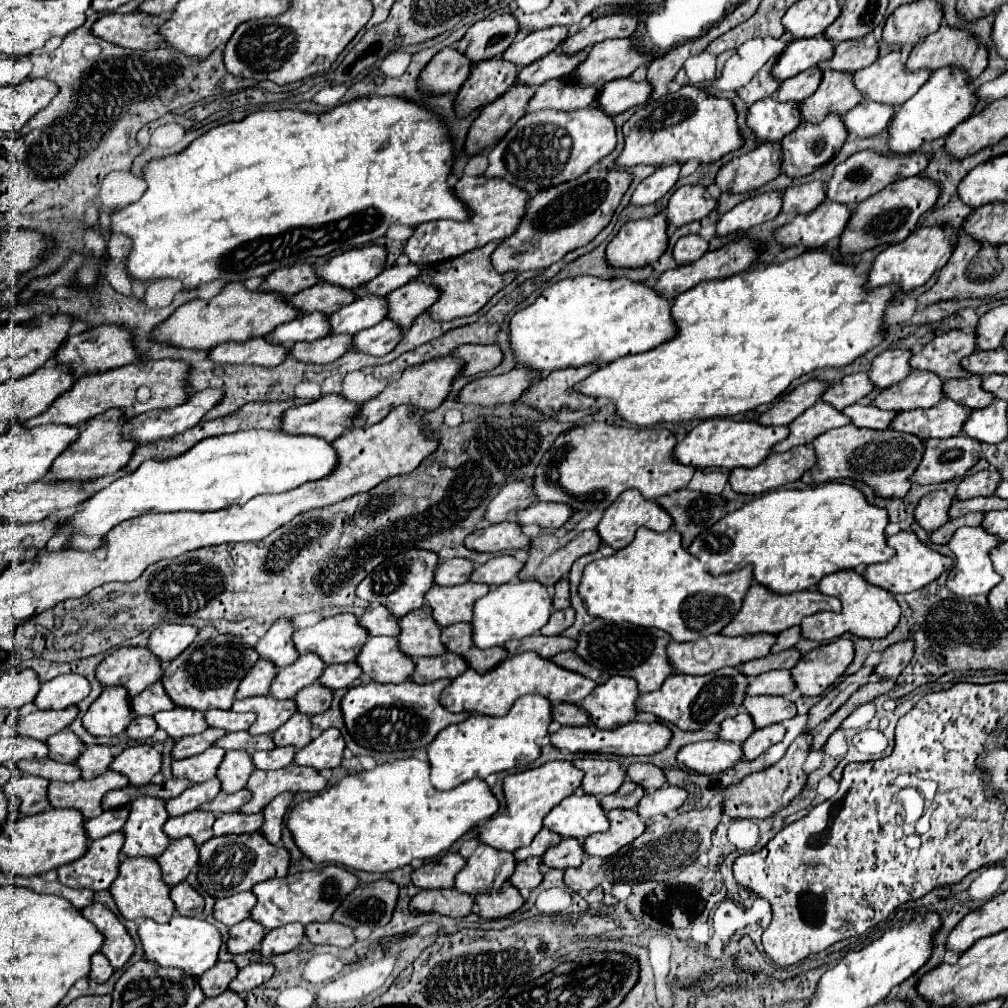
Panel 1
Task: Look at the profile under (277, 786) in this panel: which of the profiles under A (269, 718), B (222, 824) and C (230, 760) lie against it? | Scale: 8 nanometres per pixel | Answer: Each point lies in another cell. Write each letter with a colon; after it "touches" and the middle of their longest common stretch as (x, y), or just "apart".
A: apart
B: touches (250, 813)
C: touches (249, 776)

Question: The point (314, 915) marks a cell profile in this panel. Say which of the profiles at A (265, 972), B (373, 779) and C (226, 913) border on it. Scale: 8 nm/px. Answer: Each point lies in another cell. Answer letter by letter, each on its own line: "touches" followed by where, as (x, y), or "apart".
A: apart
B: touches (335, 863)
C: touches (256, 901)

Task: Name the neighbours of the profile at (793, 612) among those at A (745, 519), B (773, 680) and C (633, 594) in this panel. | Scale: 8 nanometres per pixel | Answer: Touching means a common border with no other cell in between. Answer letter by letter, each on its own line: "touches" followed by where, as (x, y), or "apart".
A: touches (782, 593)
B: apart
C: touches (741, 607)

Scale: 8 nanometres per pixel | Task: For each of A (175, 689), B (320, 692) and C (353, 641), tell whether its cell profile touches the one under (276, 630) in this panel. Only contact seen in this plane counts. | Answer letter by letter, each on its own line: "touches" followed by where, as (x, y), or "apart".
A: touches (257, 651)
B: apart
C: touches (293, 642)

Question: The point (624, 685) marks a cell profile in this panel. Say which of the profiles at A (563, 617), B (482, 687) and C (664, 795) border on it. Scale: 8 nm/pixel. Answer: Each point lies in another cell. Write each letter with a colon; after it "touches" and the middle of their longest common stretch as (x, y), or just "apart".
A: apart
B: touches (589, 694)
C: apart

